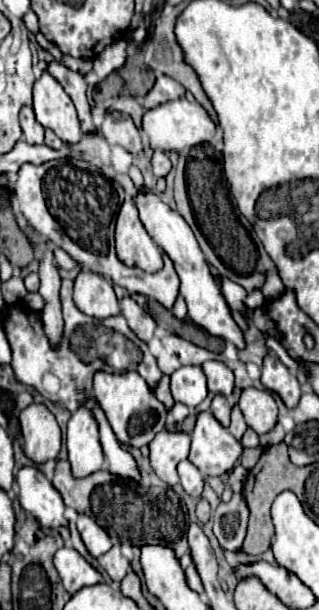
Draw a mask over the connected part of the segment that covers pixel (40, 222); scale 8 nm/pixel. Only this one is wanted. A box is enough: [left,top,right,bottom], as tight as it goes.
[16,159,180,309]

